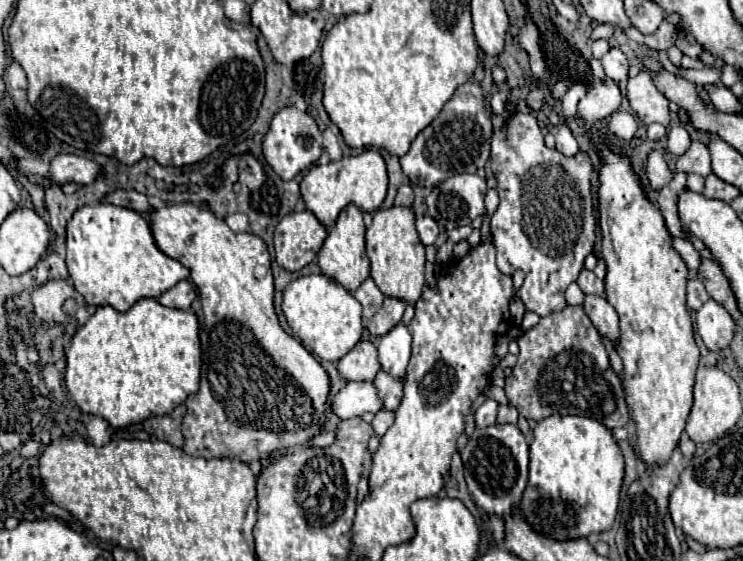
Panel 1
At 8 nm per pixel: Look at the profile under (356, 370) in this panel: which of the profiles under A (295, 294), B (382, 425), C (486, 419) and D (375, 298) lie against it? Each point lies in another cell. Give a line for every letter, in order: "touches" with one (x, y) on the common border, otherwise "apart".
A: touches (348, 351)
B: apart
C: apart
D: apart

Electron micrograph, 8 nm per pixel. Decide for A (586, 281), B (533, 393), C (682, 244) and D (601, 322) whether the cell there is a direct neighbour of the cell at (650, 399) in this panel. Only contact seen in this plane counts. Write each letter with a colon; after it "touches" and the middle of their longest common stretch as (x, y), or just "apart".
A: touches (604, 287)
B: touches (625, 399)
C: touches (680, 256)
D: touches (616, 314)

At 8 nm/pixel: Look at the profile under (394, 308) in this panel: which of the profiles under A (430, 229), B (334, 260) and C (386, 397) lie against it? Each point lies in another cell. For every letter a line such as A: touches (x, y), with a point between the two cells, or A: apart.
A: apart
B: apart
C: apart

